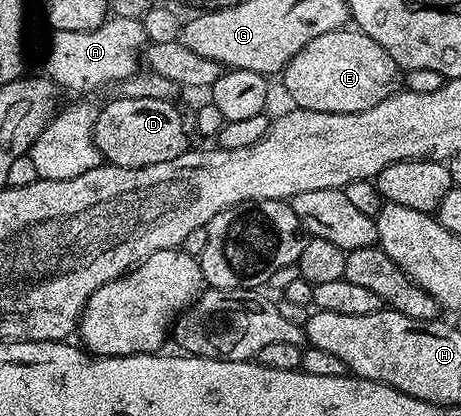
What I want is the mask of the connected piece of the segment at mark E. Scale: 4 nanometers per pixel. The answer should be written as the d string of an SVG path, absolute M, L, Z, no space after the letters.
M344 26L336 32L321 34L321 38L313 38L283 69L281 84L292 95L295 107L318 112L360 112L400 91L399 64L373 38L349 29Z

